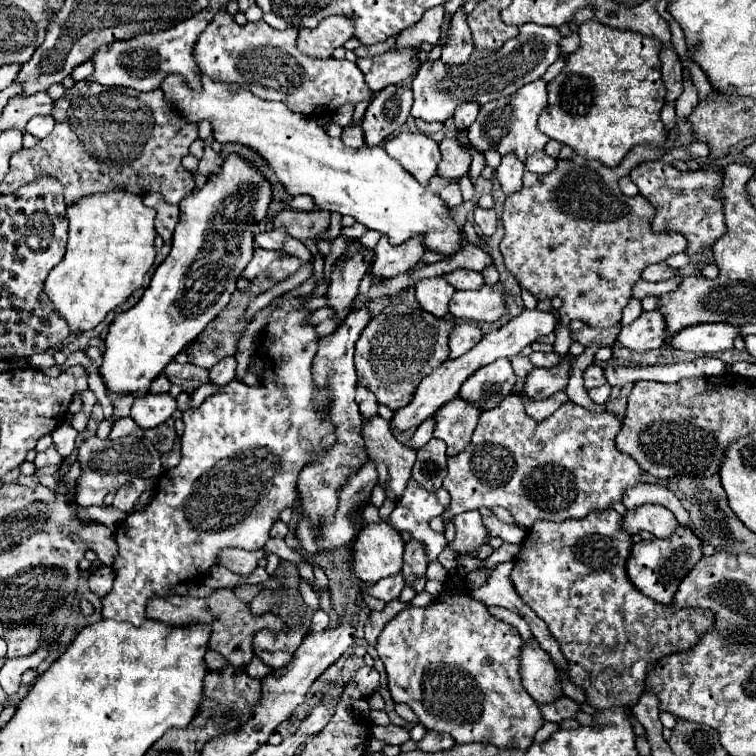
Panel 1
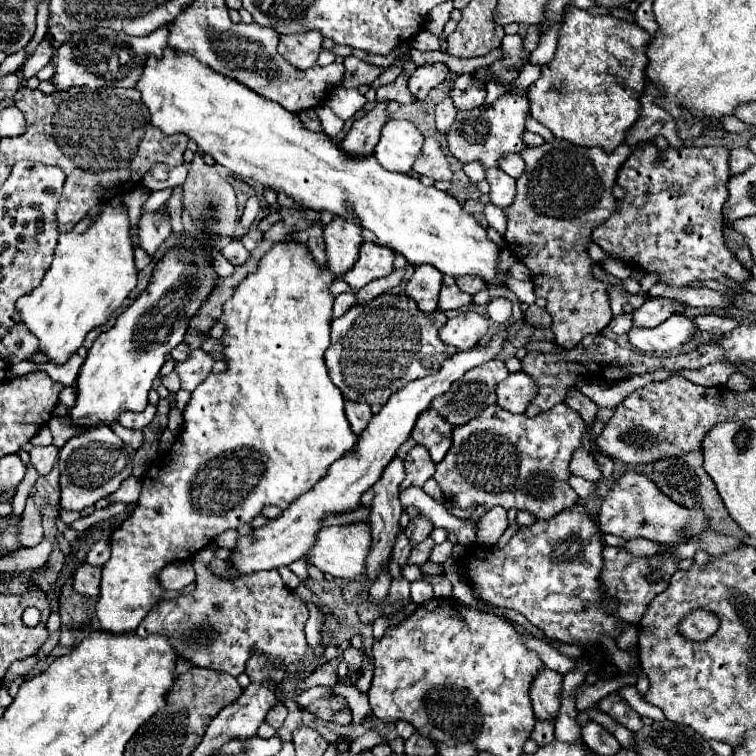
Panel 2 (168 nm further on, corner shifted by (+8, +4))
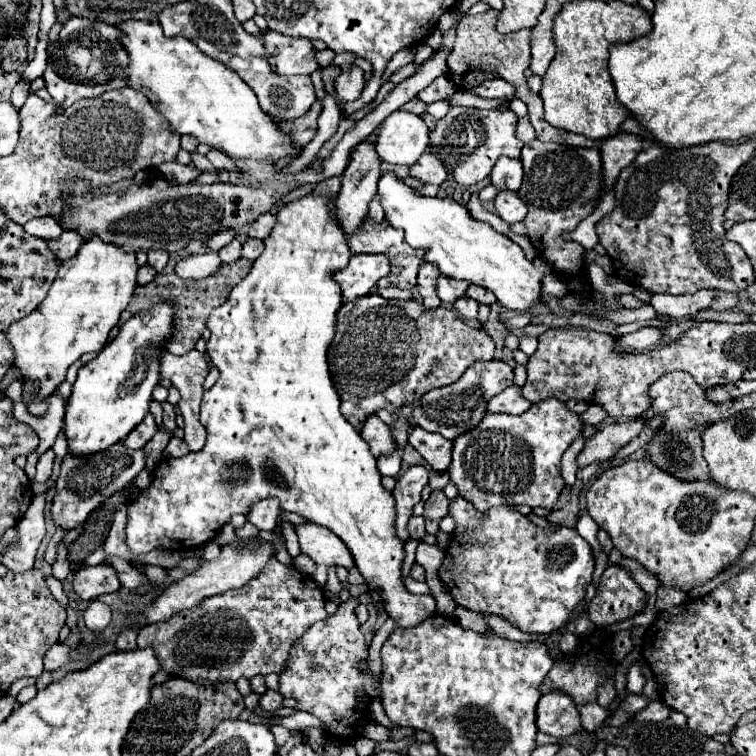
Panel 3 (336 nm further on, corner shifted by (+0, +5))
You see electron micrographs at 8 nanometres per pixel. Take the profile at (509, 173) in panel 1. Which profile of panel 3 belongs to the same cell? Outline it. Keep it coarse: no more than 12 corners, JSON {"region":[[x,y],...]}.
{"region":[[516,190],[494,198],[498,216],[508,224],[522,222],[526,204]]}

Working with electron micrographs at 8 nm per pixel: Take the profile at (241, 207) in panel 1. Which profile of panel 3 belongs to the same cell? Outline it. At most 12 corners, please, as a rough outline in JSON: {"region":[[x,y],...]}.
{"region":[[174,304],[134,314],[78,370],[72,454],[126,438],[150,410]]}

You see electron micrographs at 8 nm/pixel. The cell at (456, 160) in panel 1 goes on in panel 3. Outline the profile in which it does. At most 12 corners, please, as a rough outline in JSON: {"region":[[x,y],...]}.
{"region":[[424,152],[410,176],[442,184],[448,170],[436,154]]}

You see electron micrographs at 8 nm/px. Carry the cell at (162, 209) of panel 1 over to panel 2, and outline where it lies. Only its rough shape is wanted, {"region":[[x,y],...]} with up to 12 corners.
{"region":[[164,211],[140,219],[140,247],[152,259],[166,237],[170,217]]}

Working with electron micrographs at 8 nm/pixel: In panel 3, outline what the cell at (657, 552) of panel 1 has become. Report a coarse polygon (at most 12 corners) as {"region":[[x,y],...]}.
{"region":[[612,564],[588,606],[596,626],[644,612],[646,592]]}

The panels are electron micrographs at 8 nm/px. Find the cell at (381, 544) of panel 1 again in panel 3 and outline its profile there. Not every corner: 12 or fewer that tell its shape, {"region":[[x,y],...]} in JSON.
{"region":[[314,522],[296,526],[300,548],[316,562],[324,586],[326,566],[354,568],[348,546]]}

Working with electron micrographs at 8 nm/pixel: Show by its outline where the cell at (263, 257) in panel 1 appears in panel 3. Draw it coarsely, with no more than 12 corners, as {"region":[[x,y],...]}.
{"region":[[232,240],[220,248],[222,262],[234,262],[240,258],[242,244]]}

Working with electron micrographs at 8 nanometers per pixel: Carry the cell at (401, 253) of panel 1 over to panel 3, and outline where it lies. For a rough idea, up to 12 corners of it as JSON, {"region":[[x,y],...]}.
{"region":[[354,254],[334,274],[342,300],[370,294],[390,272],[384,254]]}

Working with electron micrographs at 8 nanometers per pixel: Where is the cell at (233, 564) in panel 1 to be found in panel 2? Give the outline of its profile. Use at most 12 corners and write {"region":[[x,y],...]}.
{"region":[[196,553],[196,589],[156,603],[194,667],[244,673],[252,653],[302,661],[308,607],[272,569],[222,581]]}

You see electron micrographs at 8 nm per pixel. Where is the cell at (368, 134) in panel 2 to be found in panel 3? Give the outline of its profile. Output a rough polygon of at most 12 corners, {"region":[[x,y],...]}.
{"region":[[366,138],[350,152],[336,198],[338,224],[352,236],[376,196],[380,156]]}

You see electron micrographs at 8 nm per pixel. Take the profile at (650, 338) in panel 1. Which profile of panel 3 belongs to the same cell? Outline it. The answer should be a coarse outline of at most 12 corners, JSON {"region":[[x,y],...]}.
{"region":[[712,290],[654,294],[656,314],[682,318],[710,308]]}

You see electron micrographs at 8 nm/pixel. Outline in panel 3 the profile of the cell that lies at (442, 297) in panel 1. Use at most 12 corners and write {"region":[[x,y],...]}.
{"region":[[424,262],[418,272],[422,304],[434,310],[442,304],[436,294],[440,270]]}

